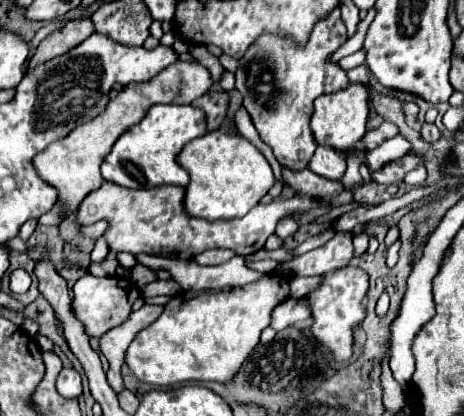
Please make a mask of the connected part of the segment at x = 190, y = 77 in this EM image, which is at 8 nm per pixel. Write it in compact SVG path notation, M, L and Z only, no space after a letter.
M177 61L163 69L159 75L155 75L147 83L131 83L127 85L119 97L115 97L109 107L97 115L93 121L75 127L67 137L59 139L57 143L51 143L41 155L33 157L33 167L41 179L45 179L51 187L57 189L57 203L63 207L65 215L69 217L83 197L101 187L103 177L99 173L99 165L105 159L105 155L111 151L115 141L121 137L121 133L133 125L137 125L151 105L155 103L177 103L177 105L191 105L197 97L205 95L209 87L213 85L211 73L201 63L189 63L189 61Z

